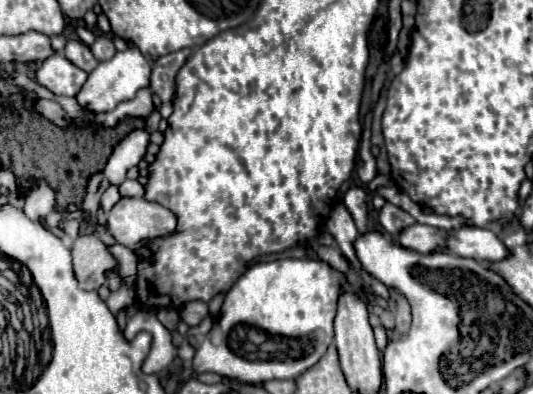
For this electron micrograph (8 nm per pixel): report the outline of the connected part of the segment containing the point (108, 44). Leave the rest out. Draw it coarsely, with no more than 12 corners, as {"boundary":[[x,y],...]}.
{"boundary":[[100,36],[92,44],[98,60],[110,60],[116,48],[108,36]]}

